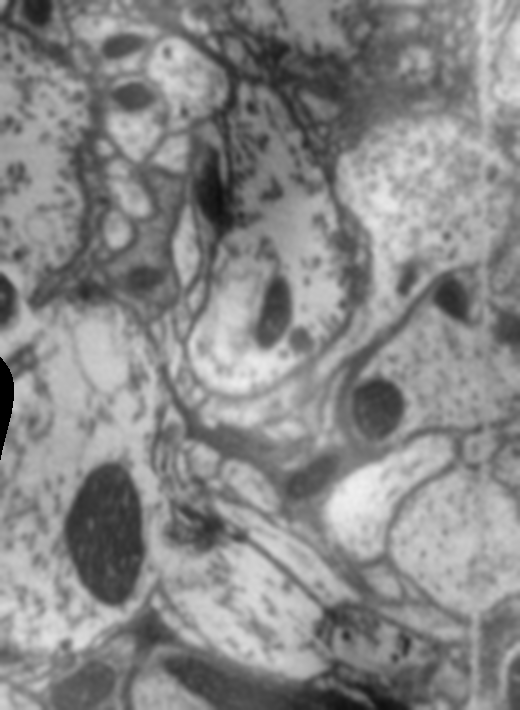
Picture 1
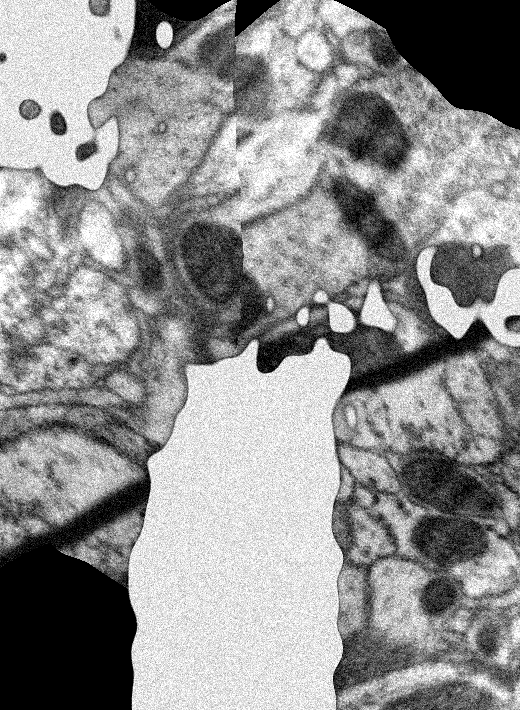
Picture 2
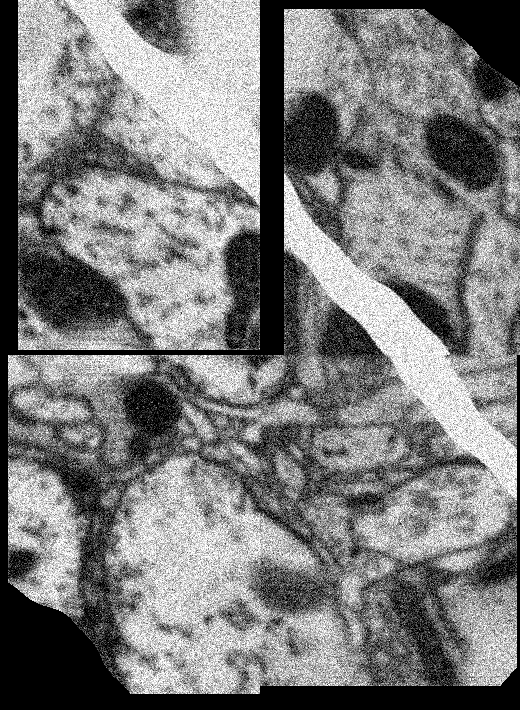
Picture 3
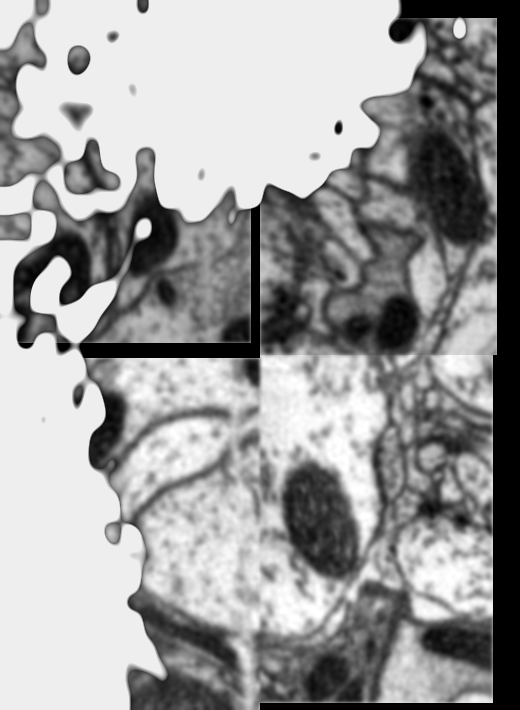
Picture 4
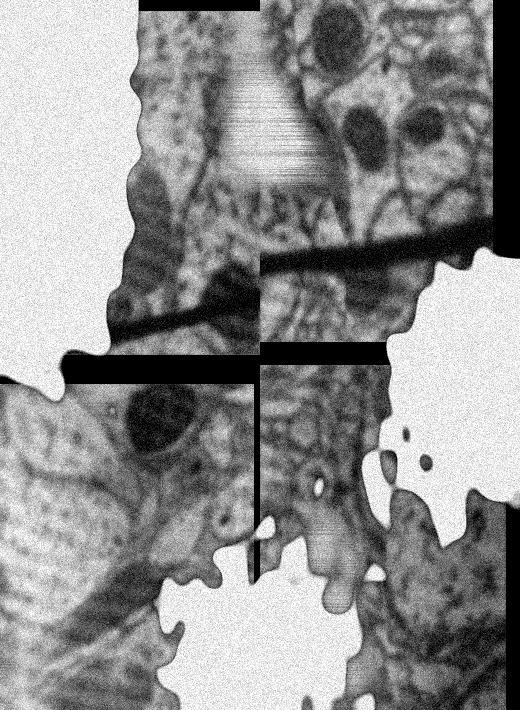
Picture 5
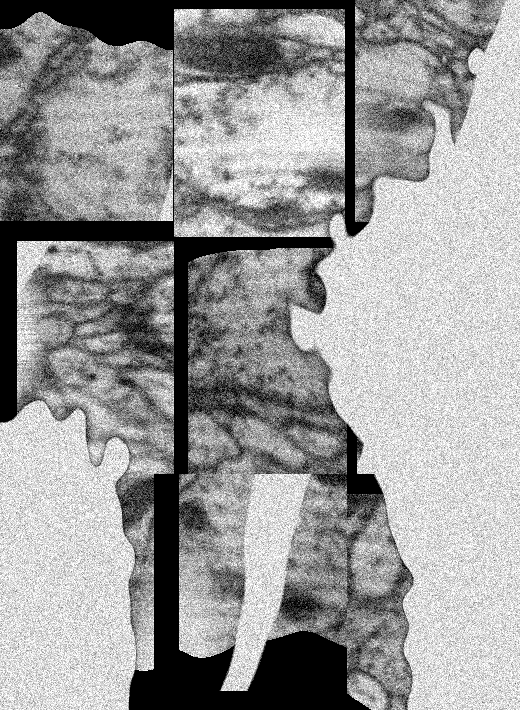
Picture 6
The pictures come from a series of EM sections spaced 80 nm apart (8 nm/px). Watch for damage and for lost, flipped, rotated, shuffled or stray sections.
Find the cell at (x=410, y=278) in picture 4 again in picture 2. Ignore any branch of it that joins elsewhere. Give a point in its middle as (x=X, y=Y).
(x=377, y=471)

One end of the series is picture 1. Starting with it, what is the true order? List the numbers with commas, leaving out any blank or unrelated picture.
1, 6, 4, 3, 5, 2

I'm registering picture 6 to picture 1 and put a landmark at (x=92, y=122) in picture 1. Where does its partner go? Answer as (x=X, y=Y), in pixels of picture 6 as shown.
(x=197, y=419)

